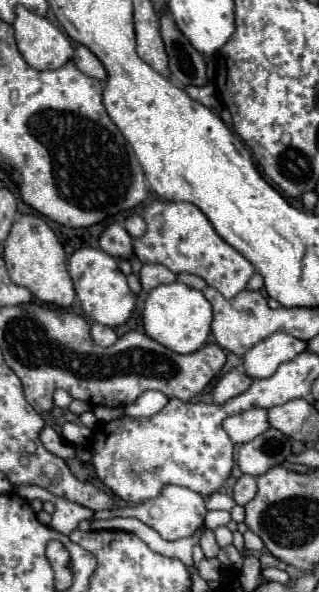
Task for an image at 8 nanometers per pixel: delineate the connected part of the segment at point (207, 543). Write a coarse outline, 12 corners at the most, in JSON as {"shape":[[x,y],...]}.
{"shape":[[206,530],[200,538],[204,556],[218,554],[214,532]]}

